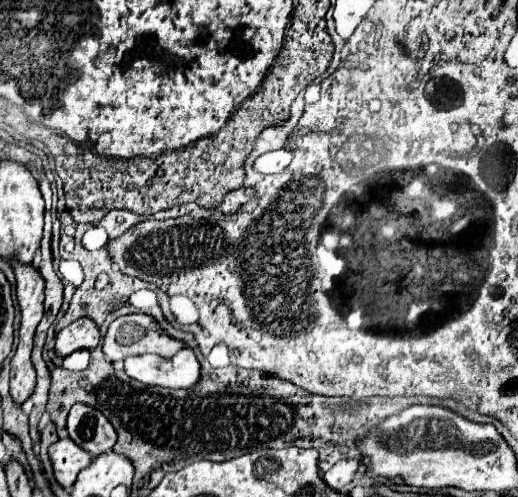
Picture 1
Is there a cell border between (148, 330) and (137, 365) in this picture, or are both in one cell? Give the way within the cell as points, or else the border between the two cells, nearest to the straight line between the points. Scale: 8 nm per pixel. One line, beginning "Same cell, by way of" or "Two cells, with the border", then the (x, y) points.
Two cells, with the border (124, 360), (128, 356), (139, 356), (147, 353), (157, 354), (164, 358), (172, 358), (172, 356), (175, 356), (186, 347)

